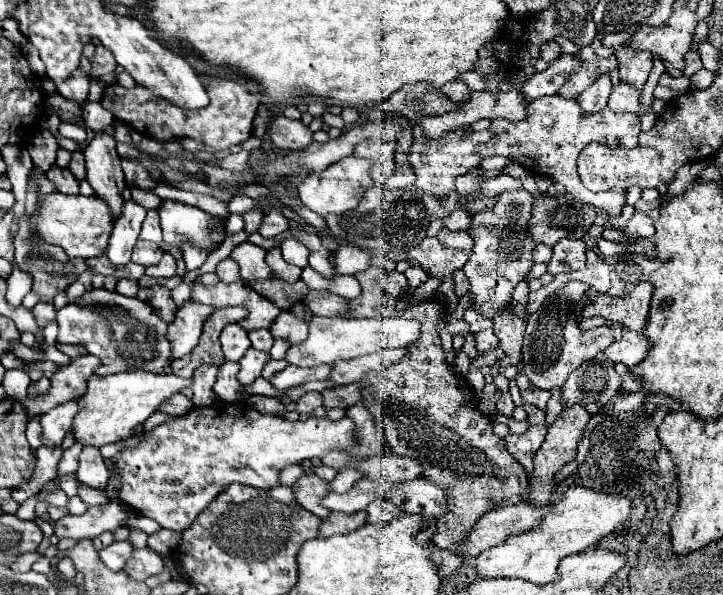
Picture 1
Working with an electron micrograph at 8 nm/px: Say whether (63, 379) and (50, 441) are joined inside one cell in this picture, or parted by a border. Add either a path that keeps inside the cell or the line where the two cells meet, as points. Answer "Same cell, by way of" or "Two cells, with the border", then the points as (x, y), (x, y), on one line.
Two cells, with the border (39, 418), (42, 415), (49, 413), (52, 409), (54, 409), (54, 407), (66, 404), (68, 401), (75, 400)

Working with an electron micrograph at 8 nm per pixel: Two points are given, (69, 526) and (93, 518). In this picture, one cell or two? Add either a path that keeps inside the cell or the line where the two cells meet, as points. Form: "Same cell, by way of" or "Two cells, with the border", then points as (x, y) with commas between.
Same cell, by way of (81, 523)

